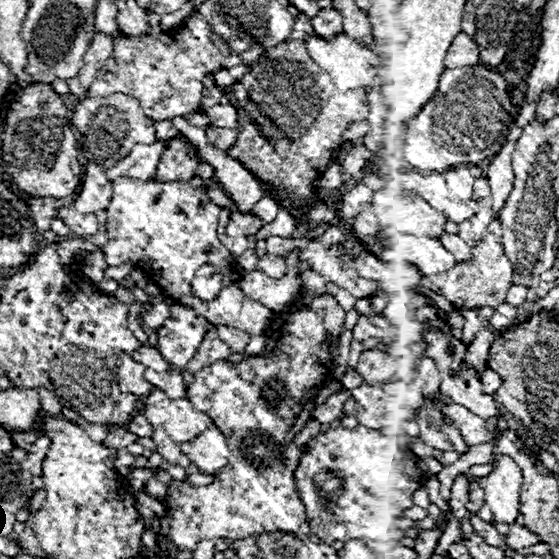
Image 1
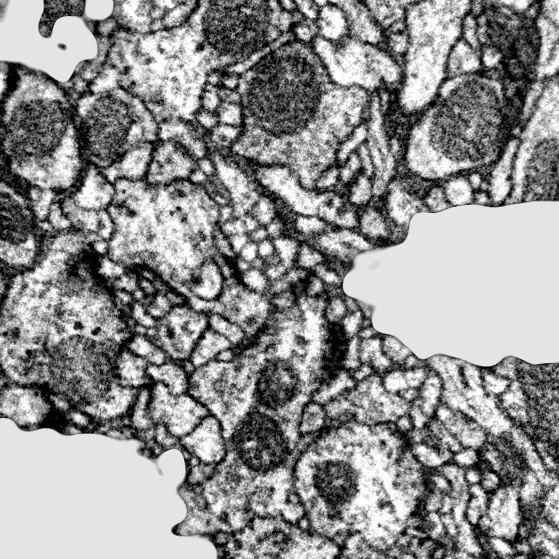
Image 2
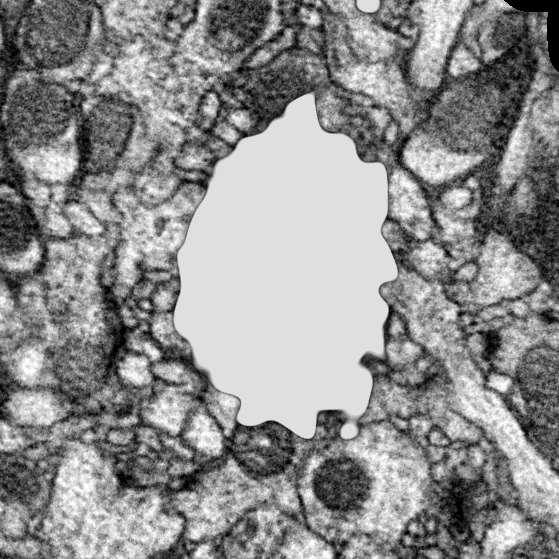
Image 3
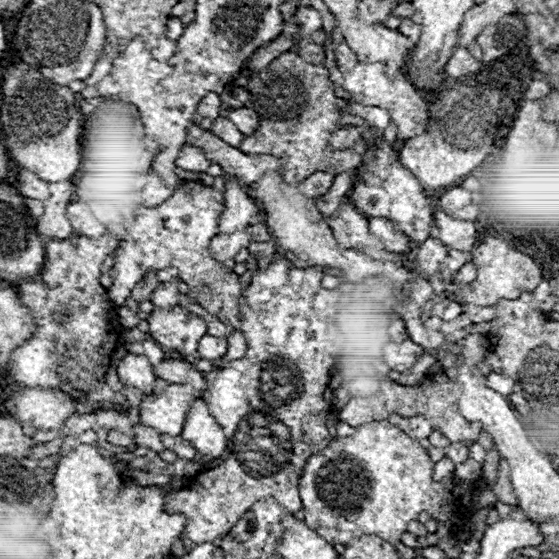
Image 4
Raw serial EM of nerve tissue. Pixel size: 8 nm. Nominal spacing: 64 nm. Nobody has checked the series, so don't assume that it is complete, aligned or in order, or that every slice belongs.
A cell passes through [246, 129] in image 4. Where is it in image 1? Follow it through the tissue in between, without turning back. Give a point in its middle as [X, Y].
[224, 117]

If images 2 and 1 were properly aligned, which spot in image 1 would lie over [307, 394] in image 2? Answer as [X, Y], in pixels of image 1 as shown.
[307, 400]

